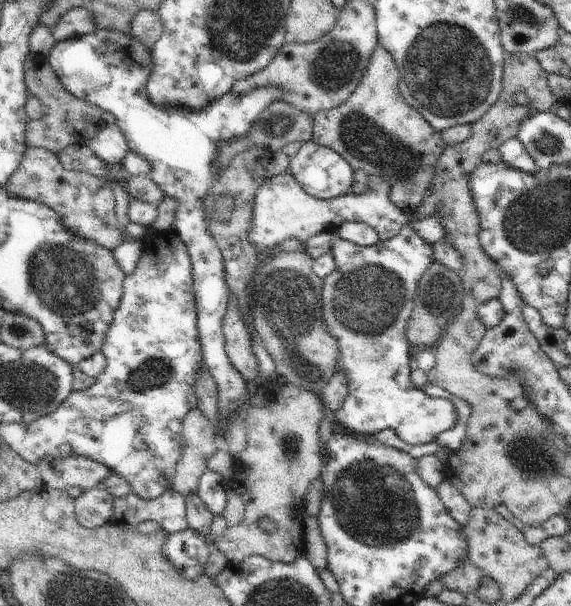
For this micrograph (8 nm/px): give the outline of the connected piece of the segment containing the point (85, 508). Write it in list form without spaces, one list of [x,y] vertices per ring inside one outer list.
[[[101,485],[84,491],[84,494],[75,499],[76,520],[88,529],[110,523],[115,500]]]

